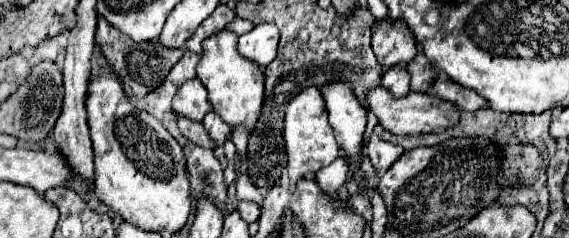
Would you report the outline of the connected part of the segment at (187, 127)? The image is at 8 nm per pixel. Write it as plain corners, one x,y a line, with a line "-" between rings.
177,116
177,126
179,126
181,134
183,134
187,140
191,140
191,142
203,146
203,148
215,148
215,144
209,140
209,136
207,136
207,132
205,132
205,128
203,128
201,122
189,120
189,118
185,118
185,116

